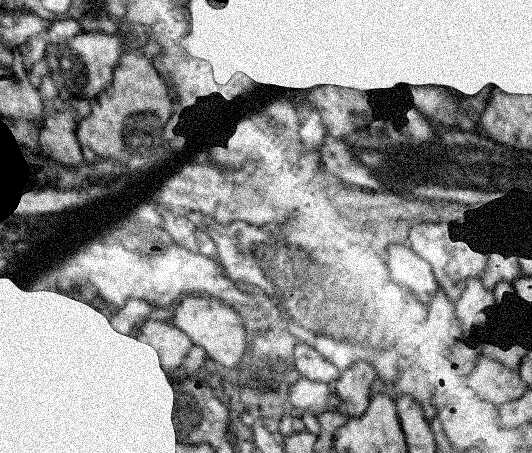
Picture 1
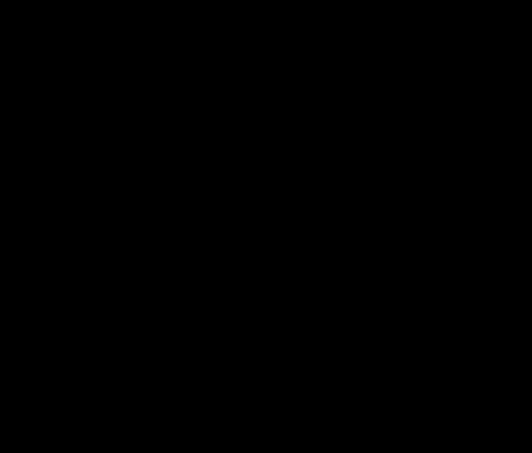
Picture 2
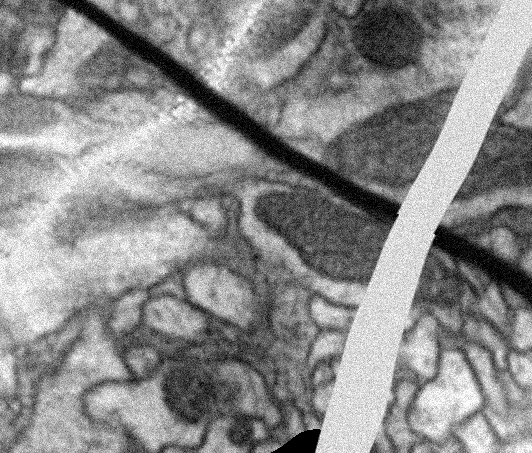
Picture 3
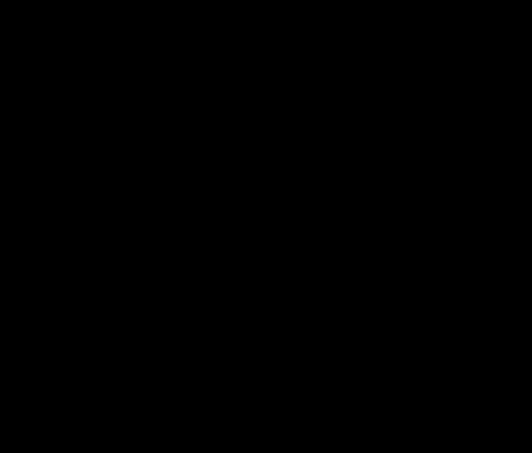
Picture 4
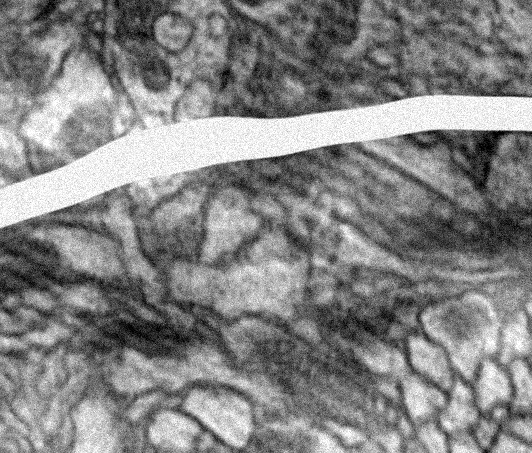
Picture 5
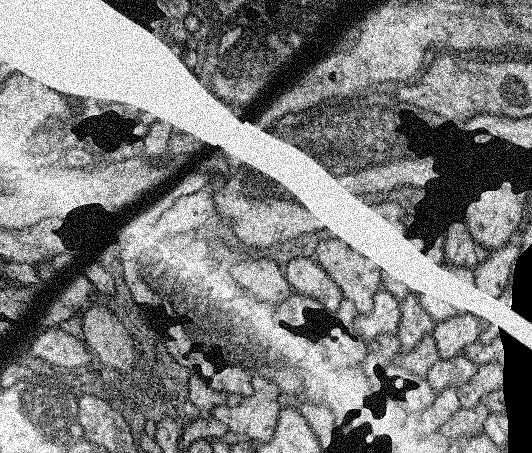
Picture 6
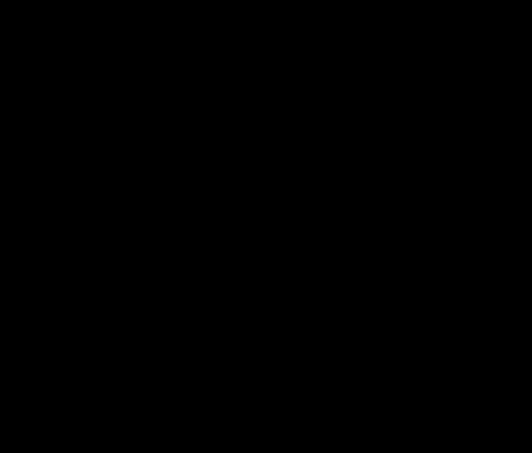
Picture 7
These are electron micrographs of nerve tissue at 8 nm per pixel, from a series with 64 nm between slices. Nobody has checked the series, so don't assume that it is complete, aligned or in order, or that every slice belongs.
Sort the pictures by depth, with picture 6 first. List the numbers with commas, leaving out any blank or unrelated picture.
6, 3, 1, 5

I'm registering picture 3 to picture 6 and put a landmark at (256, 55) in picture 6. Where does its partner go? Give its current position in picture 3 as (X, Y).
(264, 30)

